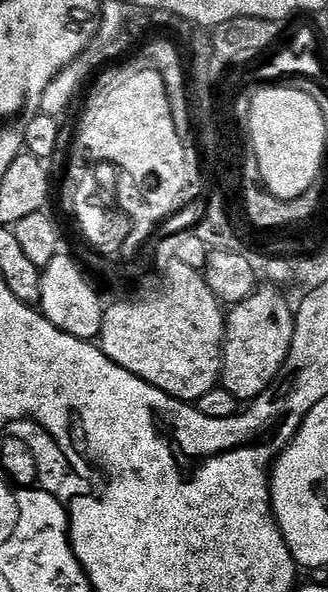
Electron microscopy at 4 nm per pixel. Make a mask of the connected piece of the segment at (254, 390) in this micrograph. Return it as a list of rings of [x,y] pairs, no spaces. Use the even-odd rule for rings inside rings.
[[[273,286],[258,287],[243,302],[232,305],[228,309],[225,321],[225,343],[221,354],[220,387],[227,389],[239,402],[252,402],[259,394],[263,394],[273,385],[273,381],[281,374],[287,354],[293,341],[293,322],[295,308],[285,301],[284,291]]]

